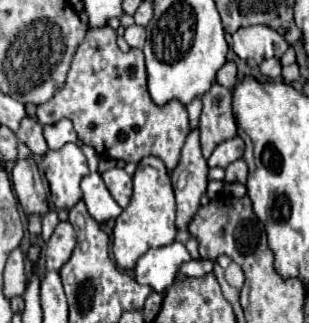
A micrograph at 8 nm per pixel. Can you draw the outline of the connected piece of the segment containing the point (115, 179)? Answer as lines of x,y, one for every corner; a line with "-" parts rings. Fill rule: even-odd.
113,167
113,169
107,169
103,175
103,181
109,189
109,193
113,195
113,199
121,205
121,207
127,207
129,199
131,199
131,177
125,173
125,169
119,169
119,167

